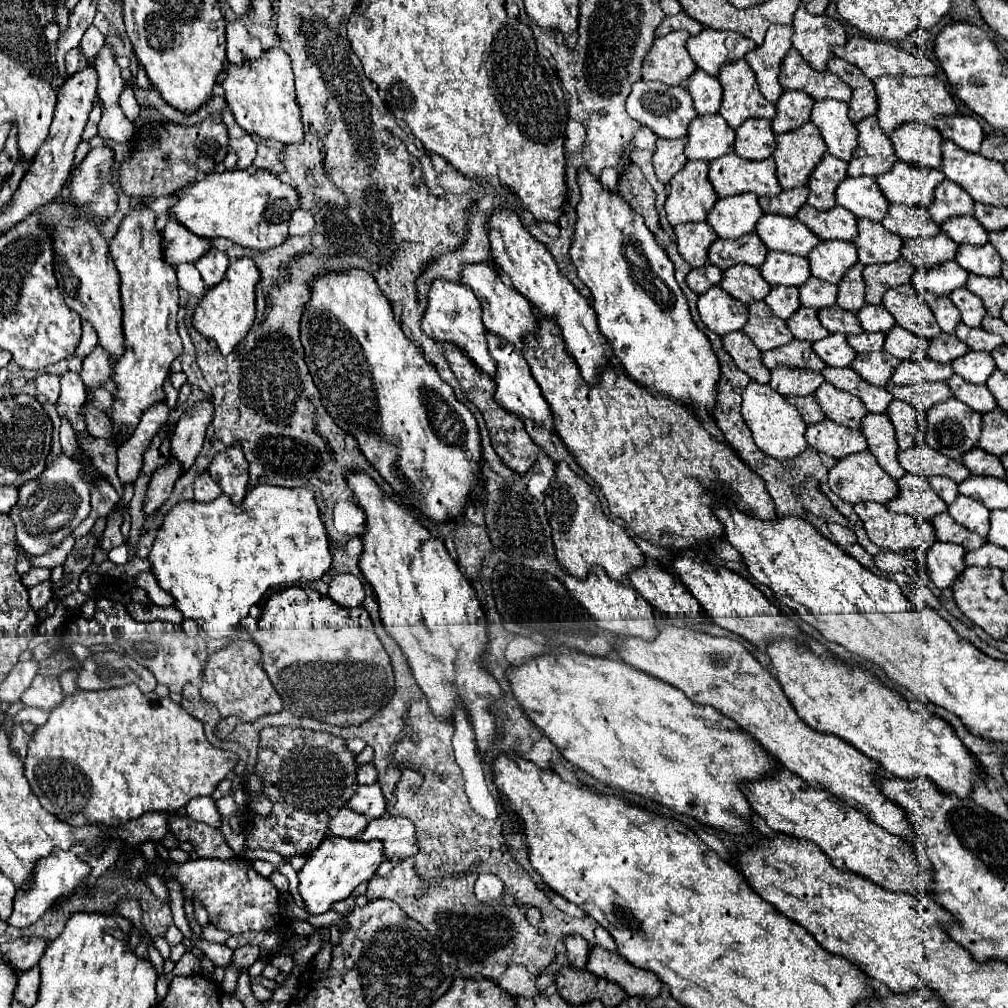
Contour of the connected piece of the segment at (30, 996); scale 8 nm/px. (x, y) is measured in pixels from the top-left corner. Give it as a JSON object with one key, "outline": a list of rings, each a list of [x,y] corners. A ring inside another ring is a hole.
{"outline":[[[39,967],[27,969],[19,975],[19,981],[15,985],[15,999],[23,1003],[25,1007],[31,1007],[37,1001],[39,995]]]}

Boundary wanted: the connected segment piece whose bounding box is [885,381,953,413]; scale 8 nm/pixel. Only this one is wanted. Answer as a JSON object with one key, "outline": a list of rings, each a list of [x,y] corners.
{"outline":[[[921,381],[917,385],[909,385],[909,387],[897,387],[891,383],[885,389],[895,399],[901,399],[901,401],[907,401],[909,405],[913,405],[919,413],[931,409],[935,403],[947,401],[953,395],[945,381]]]}

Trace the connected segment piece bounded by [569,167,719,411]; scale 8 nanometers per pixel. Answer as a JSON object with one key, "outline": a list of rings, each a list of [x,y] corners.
{"outline":[[[585,167],[577,173],[581,201],[577,205],[575,237],[569,249],[571,261],[577,269],[579,279],[591,289],[595,299],[593,309],[597,313],[599,329],[609,339],[613,353],[623,363],[629,377],[649,391],[663,393],[667,397],[679,399],[685,405],[697,401],[707,411],[715,407],[715,385],[719,381],[717,357],[711,343],[703,331],[691,319],[687,299],[673,275],[673,263],[667,253],[655,241],[655,235],[643,223],[643,217],[633,211],[633,207],[619,195],[601,185],[601,181],[591,175]]]}

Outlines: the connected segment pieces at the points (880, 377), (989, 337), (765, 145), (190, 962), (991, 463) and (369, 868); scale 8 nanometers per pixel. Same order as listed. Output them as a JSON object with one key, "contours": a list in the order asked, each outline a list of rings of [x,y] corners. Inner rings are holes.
{"contours":[[[[877,351],[877,353],[857,353],[857,357],[853,359],[851,367],[869,383],[885,387],[895,371],[895,367],[901,361],[885,351]]],[[[965,323],[957,325],[955,335],[961,341],[965,341],[969,345],[969,349],[973,349],[973,351],[987,351],[987,353],[991,353],[995,347],[999,347],[1003,343],[1001,337],[997,337],[997,335],[981,329],[981,327],[977,327],[977,329],[967,327]]],[[[747,119],[735,129],[735,153],[743,159],[767,159],[775,151],[775,135],[765,119]]],[[[187,951],[187,953],[175,963],[173,975],[195,975],[195,973],[199,973],[199,959]]],[[[973,447],[969,453],[963,455],[963,465],[973,473],[973,475],[991,475],[991,477],[1005,477],[1005,469],[1001,465],[1001,461],[991,455],[985,453],[981,447]]],[[[327,837],[325,841],[321,841],[321,845],[313,853],[309,853],[307,863],[297,873],[299,895],[303,899],[307,913],[321,915],[329,911],[333,903],[347,899],[359,883],[369,881],[375,875],[381,861],[383,861],[381,841],[363,843],[359,839],[341,839],[341,837]]]]}

